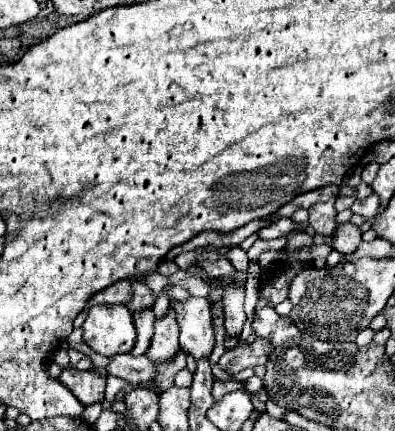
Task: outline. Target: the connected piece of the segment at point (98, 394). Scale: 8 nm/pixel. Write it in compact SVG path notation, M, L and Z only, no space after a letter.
M68 367L60 373L60 383L64 383L74 397L84 405L94 405L104 399L104 387L106 387L106 377L100 373L92 371L78 371L74 367Z

